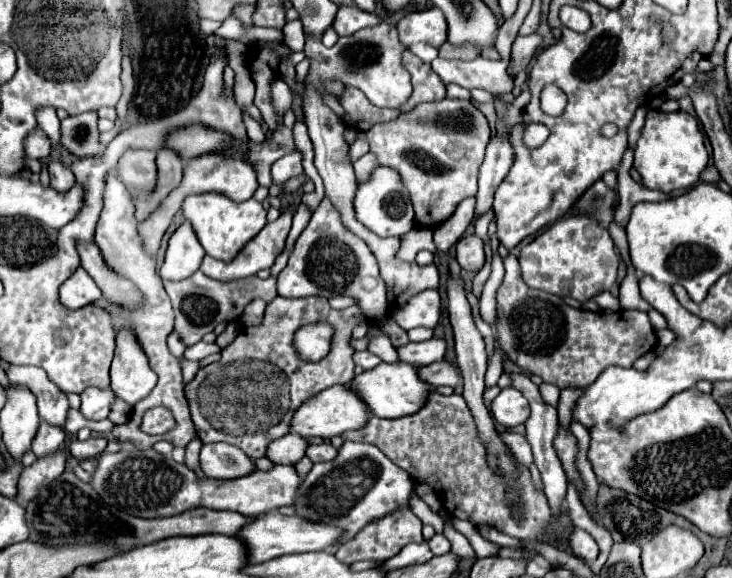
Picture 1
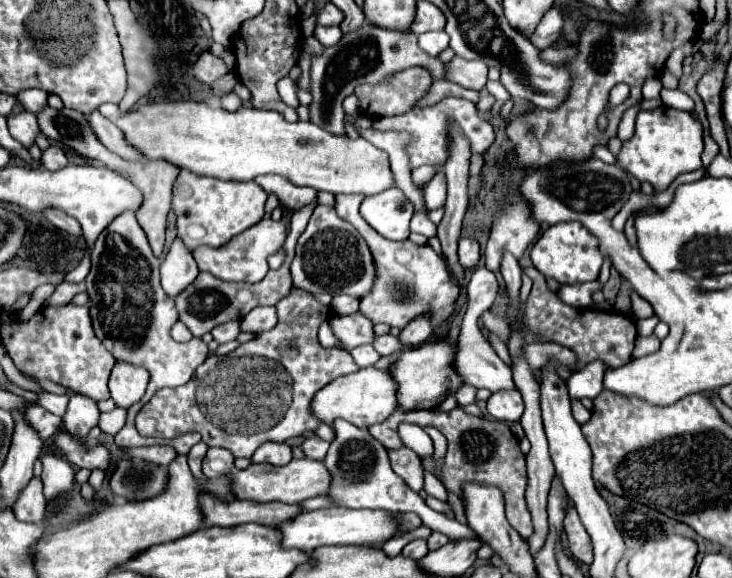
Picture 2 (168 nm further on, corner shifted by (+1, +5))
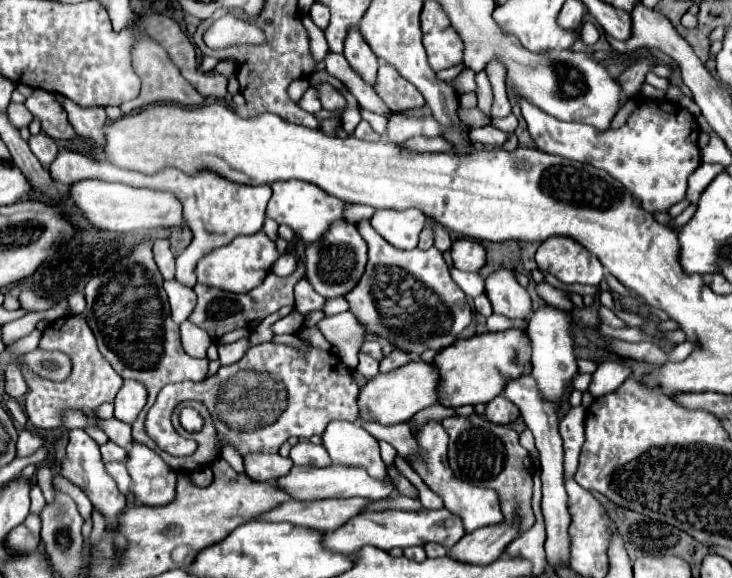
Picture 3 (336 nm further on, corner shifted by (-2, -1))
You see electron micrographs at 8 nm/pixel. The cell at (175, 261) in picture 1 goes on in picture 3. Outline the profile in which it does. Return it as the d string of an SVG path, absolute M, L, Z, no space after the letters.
M169 279L165 281L165 291L169 295L169 303L171 303L171 317L175 323L183 323L187 319L187 315L191 313L191 309L195 307L195 291L189 285L183 285L177 279Z

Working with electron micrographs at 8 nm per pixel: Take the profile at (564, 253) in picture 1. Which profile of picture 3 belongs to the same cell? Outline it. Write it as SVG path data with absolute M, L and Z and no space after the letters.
M565 235L545 239L537 249L535 261L541 271L551 273L565 285L599 285L605 277L601 261L583 245L575 243L575 239Z

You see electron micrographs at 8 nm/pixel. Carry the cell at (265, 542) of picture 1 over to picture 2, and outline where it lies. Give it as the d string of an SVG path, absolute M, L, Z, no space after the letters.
M330 507L308 511L298 515L290 523L278 527L282 531L282 547L296 547L306 553L312 553L324 545L382 545L390 537L400 531L396 513L390 511L370 511L370 509L344 509L344 507Z

